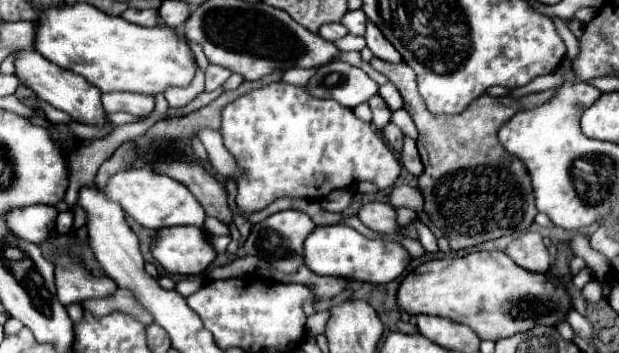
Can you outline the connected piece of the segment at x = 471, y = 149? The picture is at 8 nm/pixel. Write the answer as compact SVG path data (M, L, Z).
M373 57L371 67L399 89L405 109L419 129L417 149L425 167L419 175L419 189L431 223L443 231L451 249L459 251L503 235L527 231L537 215L531 177L525 163L499 143L497 131L515 113L547 103L557 95L557 89L531 93L521 99L481 95L457 117L433 117L417 93L415 71L405 61L389 63Z

